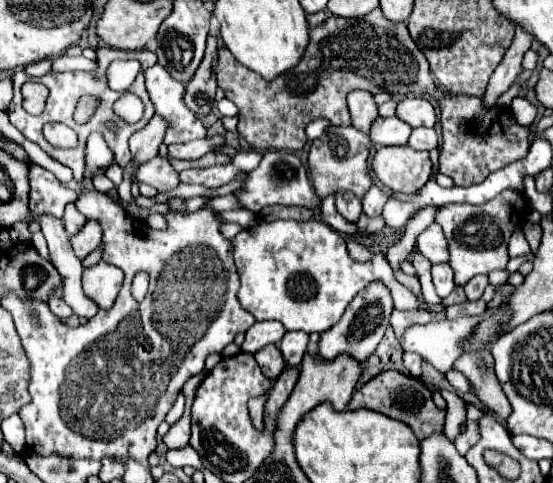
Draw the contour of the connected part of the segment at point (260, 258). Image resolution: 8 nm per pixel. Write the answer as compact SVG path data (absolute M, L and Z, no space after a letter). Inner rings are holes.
M260 220L258 226L238 232L230 244L240 274L240 304L257 321L278 320L286 330L320 334L334 326L350 300L372 282L382 282L390 290L398 310L420 308L416 296L394 278L394 270L382 252L370 262L350 258L342 234L320 220L304 224L294 220Z

